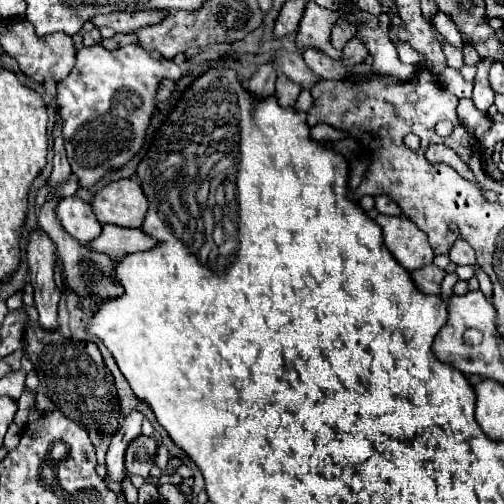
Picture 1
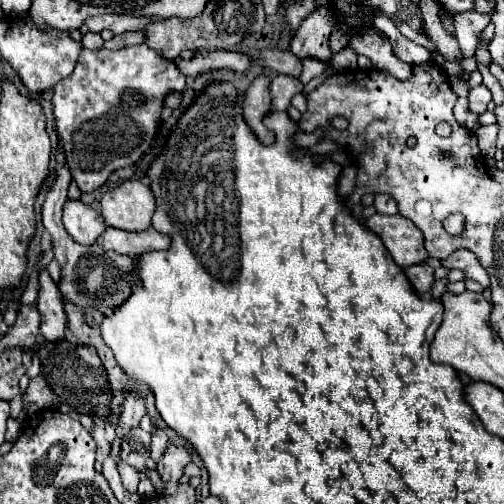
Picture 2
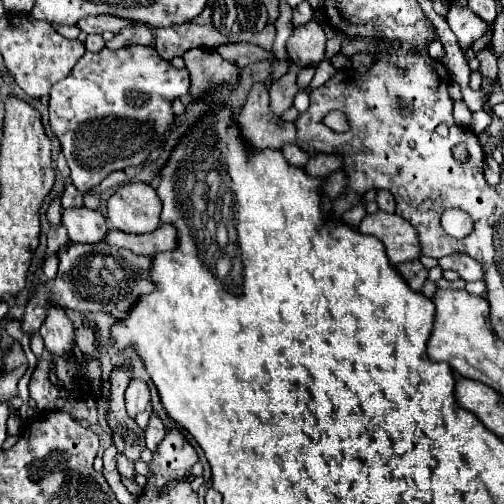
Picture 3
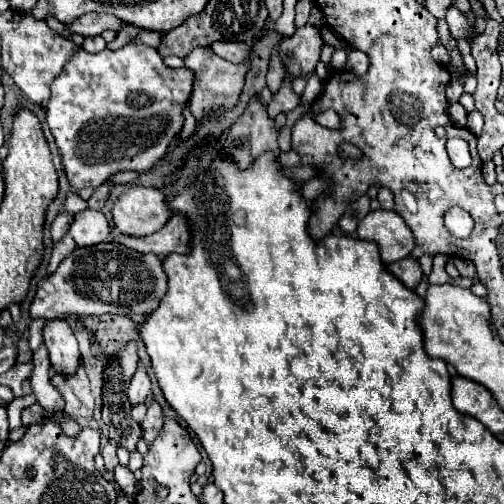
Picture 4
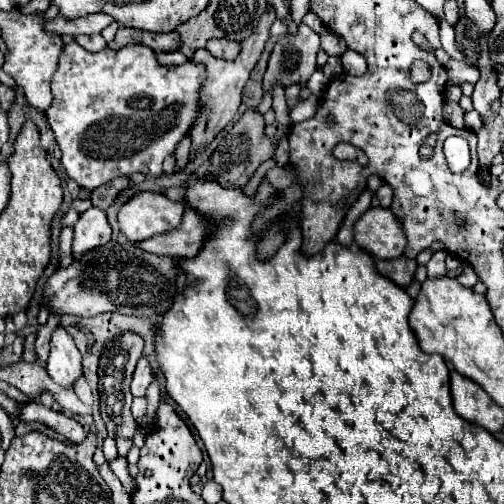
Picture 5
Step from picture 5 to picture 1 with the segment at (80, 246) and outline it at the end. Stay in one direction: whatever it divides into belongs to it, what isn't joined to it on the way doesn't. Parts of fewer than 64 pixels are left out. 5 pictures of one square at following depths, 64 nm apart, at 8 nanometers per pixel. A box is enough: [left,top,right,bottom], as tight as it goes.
[58,196,102,244]

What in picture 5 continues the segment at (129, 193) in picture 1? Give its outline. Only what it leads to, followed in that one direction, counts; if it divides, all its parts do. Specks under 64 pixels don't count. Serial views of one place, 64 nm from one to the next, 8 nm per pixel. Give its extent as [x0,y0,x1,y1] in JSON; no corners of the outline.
[118,190,188,242]

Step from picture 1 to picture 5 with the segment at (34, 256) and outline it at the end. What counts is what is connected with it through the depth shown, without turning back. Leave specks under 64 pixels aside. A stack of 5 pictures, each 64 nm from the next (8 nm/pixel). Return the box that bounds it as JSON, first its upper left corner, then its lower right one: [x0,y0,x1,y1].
[46,328,82,388]

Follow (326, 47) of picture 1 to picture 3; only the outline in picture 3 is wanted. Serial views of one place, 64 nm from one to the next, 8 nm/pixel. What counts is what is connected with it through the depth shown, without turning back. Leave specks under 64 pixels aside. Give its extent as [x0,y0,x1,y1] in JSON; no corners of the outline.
[286,20,326,68]

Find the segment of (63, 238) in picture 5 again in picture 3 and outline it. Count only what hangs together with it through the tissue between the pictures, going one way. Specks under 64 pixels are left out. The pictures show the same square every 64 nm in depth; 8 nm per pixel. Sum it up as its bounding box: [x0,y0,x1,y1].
[43,253,59,279]

